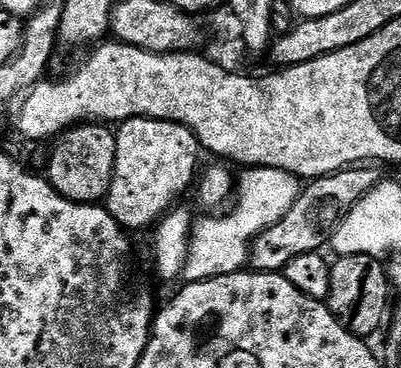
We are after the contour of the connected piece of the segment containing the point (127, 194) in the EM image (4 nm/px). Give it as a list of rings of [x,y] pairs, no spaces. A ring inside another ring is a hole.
[[[167,120],[121,121],[116,128],[116,162],[104,206],[124,230],[153,229],[181,201],[186,187],[195,183],[198,152],[197,138],[184,126]]]

